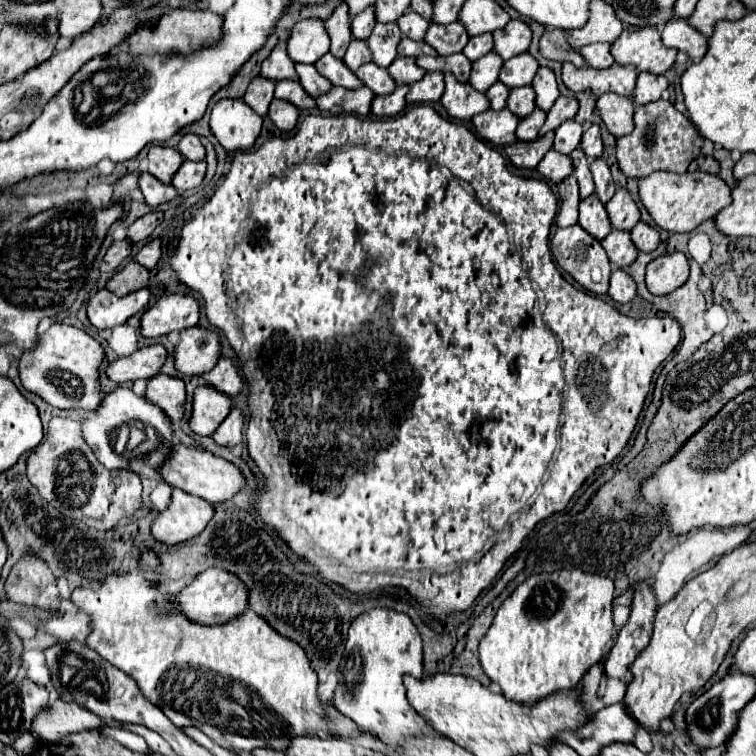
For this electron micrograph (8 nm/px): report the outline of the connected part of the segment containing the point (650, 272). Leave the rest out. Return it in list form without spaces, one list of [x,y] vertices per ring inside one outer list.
[[[670,253],[654,259],[646,269],[646,285],[654,295],[668,295],[688,281],[688,259],[684,253]]]

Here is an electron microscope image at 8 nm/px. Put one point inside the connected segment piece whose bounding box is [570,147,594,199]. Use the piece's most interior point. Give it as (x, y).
(581, 170)

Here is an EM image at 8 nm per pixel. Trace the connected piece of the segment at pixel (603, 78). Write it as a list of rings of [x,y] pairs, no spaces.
[[[570,63],[562,65],[562,81],[572,93],[584,93],[590,91],[594,97],[600,97],[604,93],[616,93],[630,97],[636,85],[636,69],[632,65],[620,67],[612,65],[604,71],[592,69],[592,67],[580,67],[576,69]]]

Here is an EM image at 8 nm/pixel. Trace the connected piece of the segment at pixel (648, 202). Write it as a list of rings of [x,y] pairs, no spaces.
[[[656,171],[638,181],[638,197],[644,203],[646,211],[650,213],[652,221],[668,233],[690,233],[702,221],[714,219],[716,213],[720,213],[720,209],[732,203],[730,187],[720,177],[700,171],[684,173],[684,175]]]

